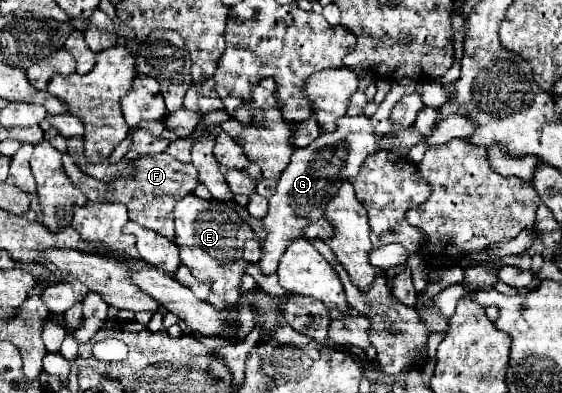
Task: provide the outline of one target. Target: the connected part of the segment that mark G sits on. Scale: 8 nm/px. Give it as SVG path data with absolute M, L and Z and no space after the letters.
M343 116L337 120L337 130L331 134L321 134L315 142L311 142L305 148L297 148L293 152L293 160L285 168L285 172L279 178L275 194L269 198L271 206L267 216L263 218L263 226L267 236L261 242L261 258L257 266L265 276L277 272L277 264L281 258L281 252L285 252L285 244L293 240L293 236L303 236L303 228L311 222L319 220L323 216L323 184L325 180L333 180L333 160L337 158L337 174L343 178L343 162L363 162L367 154L379 152L379 150L391 150L391 148L411 148L419 142L425 142L429 146L439 146L449 142L451 138L469 138L477 130L477 124L467 116L447 116L441 122L437 122L429 136L423 136L415 130L415 126L407 126L399 130L397 134L375 134L373 122L369 116Z

